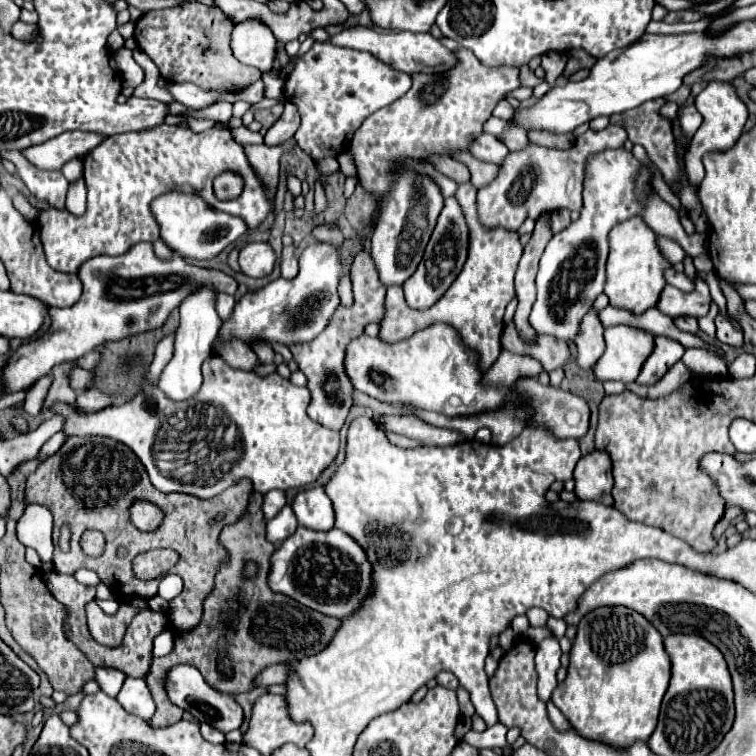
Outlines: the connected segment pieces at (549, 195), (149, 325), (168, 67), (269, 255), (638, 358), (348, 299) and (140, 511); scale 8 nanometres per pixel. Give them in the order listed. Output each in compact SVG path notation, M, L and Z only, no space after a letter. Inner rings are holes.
M609 125L603 131L589 129L575 141L573 147L565 151L547 149L531 143L523 151L509 153L501 163L495 181L477 191L477 215L481 225L487 229L505 227L507 231L515 231L527 219L527 213L551 213L559 209L581 211L585 167L589 155L597 155L605 149L623 147L625 141L625 129L621 125Z
M137 243L119 257L101 255L89 259L77 275L83 283L81 299L69 309L51 309L51 329L41 339L21 345L9 359L5 367L5 389L9 393L29 389L55 365L75 361L107 341L119 341L141 331L163 327L171 311L181 305L181 299L201 287L213 287L229 295L237 291L237 281L231 275L219 269L191 265L179 255L163 261L155 255L151 243Z
M189 1L177 7L147 11L135 23L135 41L153 63L159 67L165 81L181 83L193 81L203 89L227 87L227 85L251 85L261 79L255 67L247 67L233 57L231 31L235 23L219 7L199 5Z
M247 243L239 251L239 267L249 277L265 277L273 271L275 253L269 243Z
M613 325L605 329L607 349L595 363L595 377L599 381L619 379L625 385L635 381L645 359L655 347L655 335L633 325Z
M343 277L341 279L339 297L341 297L341 305L343 307L351 307L353 305L353 293L351 293L351 279L349 277Z
M135 501L129 507L129 519L141 531L155 531L163 521L163 511L149 501Z

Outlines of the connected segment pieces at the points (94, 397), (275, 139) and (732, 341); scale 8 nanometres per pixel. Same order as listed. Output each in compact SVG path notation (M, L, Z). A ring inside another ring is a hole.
M89 389L89 391L83 391L77 397L77 401L73 403L73 407L77 411L81 411L81 413L97 413L97 411L113 405L113 401L115 401L115 397L105 395L101 391L97 391L97 389Z
M287 101L284 112L277 122L265 133L264 143L268 146L276 146L287 141L293 133L295 126L300 125L300 115L296 105Z
M721 313L715 318L716 326L716 338L721 343L729 343L729 345L735 345L735 347L741 347L743 345L743 333L737 331Z

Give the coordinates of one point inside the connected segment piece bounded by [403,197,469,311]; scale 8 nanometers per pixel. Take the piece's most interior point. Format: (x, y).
(447, 250)

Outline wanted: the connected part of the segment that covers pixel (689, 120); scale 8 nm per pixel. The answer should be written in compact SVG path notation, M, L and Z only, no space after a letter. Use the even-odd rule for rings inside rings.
M695 103L679 109L679 123L681 123L681 129L685 131L687 137L693 137L693 133L699 129L701 121L703 121L703 117L701 117L701 113L697 111Z

